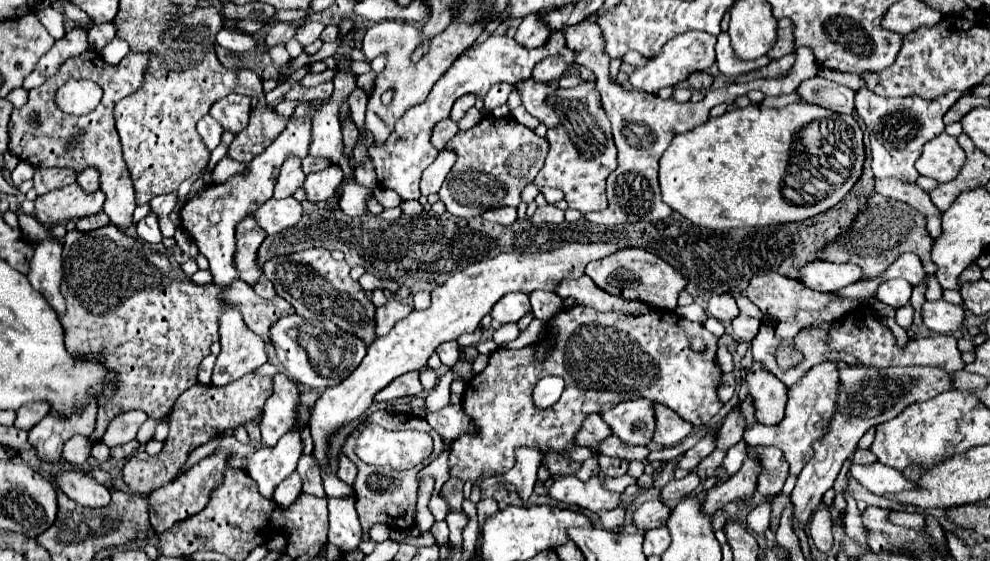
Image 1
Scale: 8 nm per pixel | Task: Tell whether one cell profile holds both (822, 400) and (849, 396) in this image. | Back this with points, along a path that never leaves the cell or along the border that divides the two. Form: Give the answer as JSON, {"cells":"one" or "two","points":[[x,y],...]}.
{"cells":"two","points":[[813,454],[813,446],[816,444],[816,441],[821,441],[827,435],[828,423],[831,423],[832,417],[836,412],[840,392],[840,366]]}

